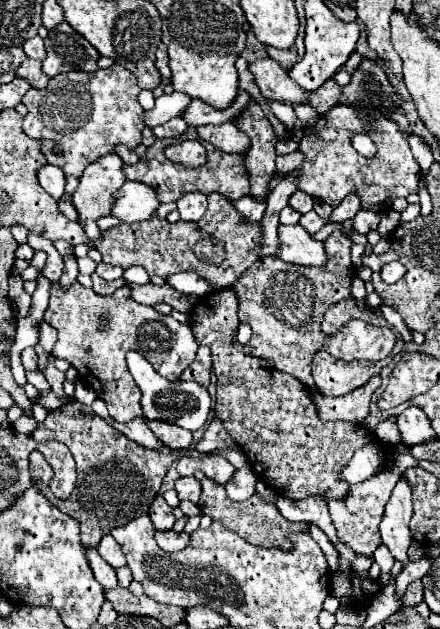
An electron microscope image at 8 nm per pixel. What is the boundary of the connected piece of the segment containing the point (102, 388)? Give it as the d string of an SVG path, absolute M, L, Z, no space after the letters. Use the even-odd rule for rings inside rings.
M77 280L65 292L61 292L55 282L49 308L45 310L45 322L59 332L53 356L67 360L79 372L81 380L107 402L107 410L117 422L129 422L143 416L141 390L125 364L125 354L129 350L141 352L159 376L179 380L183 370L193 364L199 348L189 324L181 324L173 316L159 314L151 306L135 302L129 284L113 296L99 296L89 288L83 288ZM99 322L105 322L105 326L99 326Z

